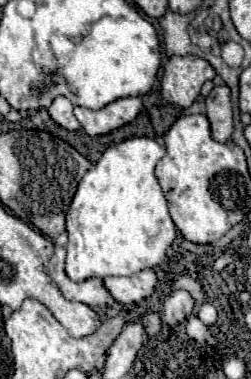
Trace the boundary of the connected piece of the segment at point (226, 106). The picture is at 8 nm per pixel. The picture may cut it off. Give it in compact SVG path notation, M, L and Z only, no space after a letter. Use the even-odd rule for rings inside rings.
M226 85L214 87L206 97L206 117L210 121L212 139L226 143L232 135L232 105L230 105L230 89Z

